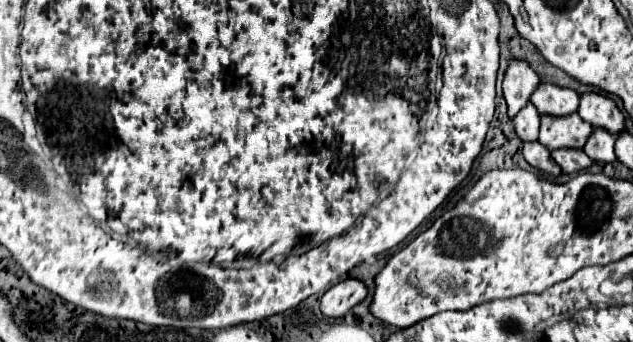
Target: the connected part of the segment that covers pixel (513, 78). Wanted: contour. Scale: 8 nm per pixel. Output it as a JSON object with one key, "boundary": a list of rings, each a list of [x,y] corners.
{"boundary":[[[513,58],[509,62],[503,78],[503,96],[509,108],[509,118],[513,118],[525,106],[525,102],[529,102],[529,96],[537,88],[537,84],[539,78],[525,60]]]}

